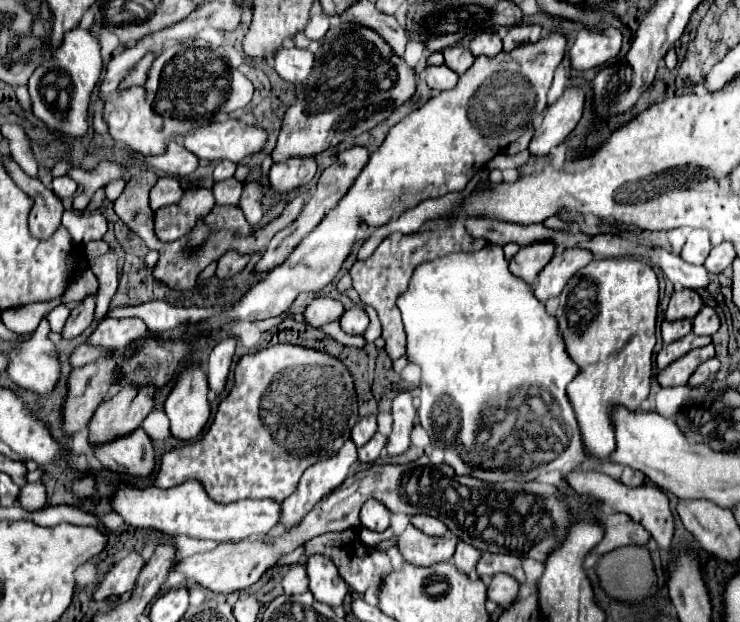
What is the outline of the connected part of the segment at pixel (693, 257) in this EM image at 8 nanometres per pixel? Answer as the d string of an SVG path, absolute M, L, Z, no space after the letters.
M696 234L696 238L694 236L690 236L688 240L686 240L686 244L684 244L684 248L682 248L682 252L680 252L680 258L684 260L684 262L692 262L692 264L702 264L704 260L706 260L706 256L708 256L708 252L710 252L710 240L706 240L704 236L700 236L700 234Z

